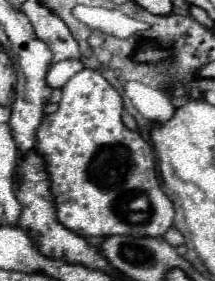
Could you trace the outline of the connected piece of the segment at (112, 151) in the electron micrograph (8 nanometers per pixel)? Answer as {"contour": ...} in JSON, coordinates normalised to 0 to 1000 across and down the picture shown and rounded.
{"contour":[[[391,242],[335,270],[288,313],[288,356],[251,406],[205,413],[167,477],[167,534],[214,569],[214,605],[242,641],[242,690],[260,705],[270,783],[381,840],[753,840],[809,783],[791,705],[744,676],[726,633],[726,584],[698,512],[567,441],[567,342],[512,306],[456,249]]]}

